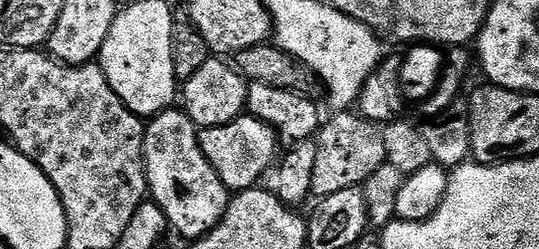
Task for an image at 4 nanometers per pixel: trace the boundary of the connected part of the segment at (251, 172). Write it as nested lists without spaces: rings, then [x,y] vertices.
[[[250,114],[241,115],[225,126],[202,129],[199,133],[199,145],[205,158],[213,170],[217,170],[223,185],[232,193],[244,192],[262,181],[259,179],[266,174],[267,167],[276,163],[275,144],[277,145],[277,137],[274,130],[264,120]]]

